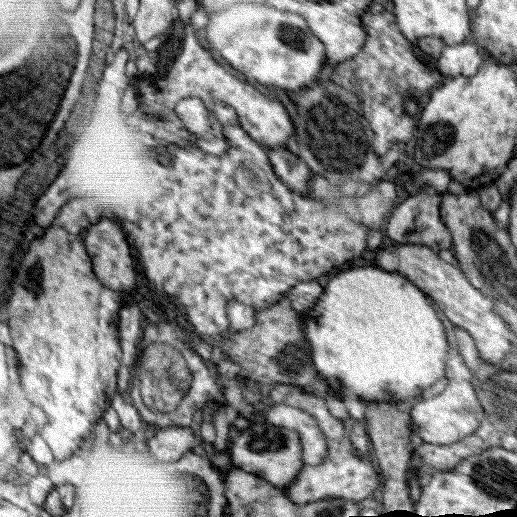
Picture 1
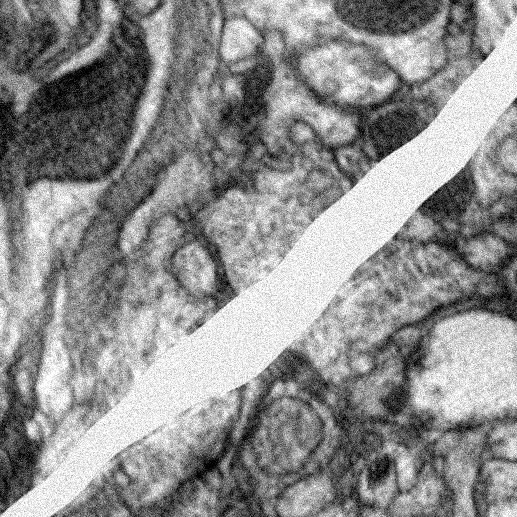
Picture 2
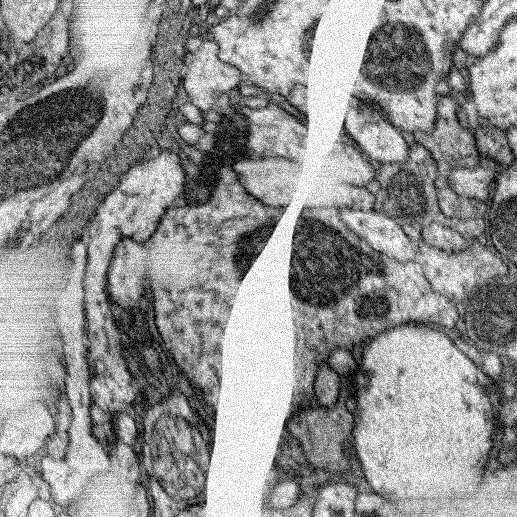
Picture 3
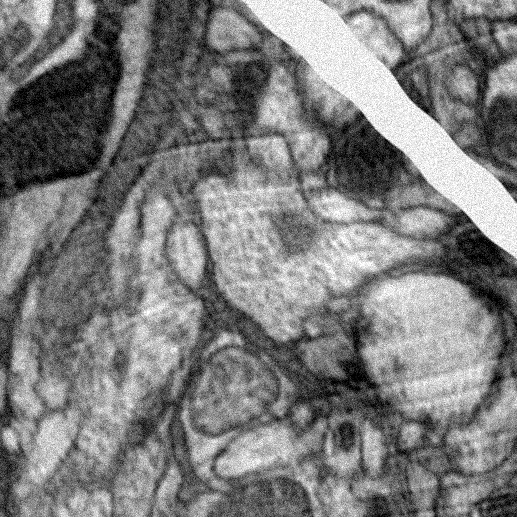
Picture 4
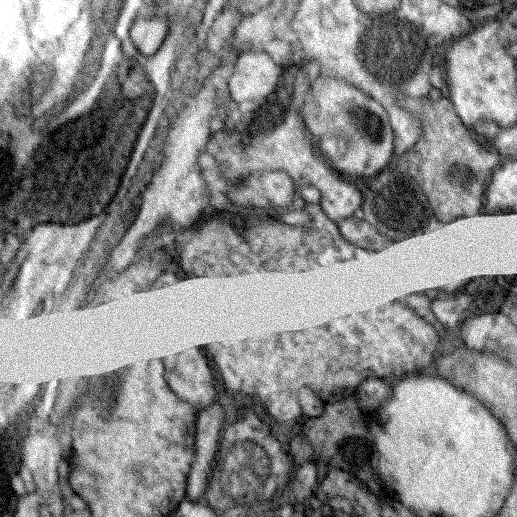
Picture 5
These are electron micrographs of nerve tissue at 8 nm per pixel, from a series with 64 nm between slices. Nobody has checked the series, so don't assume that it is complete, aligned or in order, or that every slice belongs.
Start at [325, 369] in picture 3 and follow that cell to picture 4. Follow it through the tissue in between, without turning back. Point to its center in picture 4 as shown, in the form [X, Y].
[313, 326]

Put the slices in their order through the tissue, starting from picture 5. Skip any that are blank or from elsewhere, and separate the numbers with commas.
5, 1, 2, 4, 3

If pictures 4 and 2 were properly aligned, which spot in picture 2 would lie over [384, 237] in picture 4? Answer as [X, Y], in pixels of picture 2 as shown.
[456, 264]

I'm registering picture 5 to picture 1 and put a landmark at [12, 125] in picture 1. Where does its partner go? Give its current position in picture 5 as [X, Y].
[89, 175]

